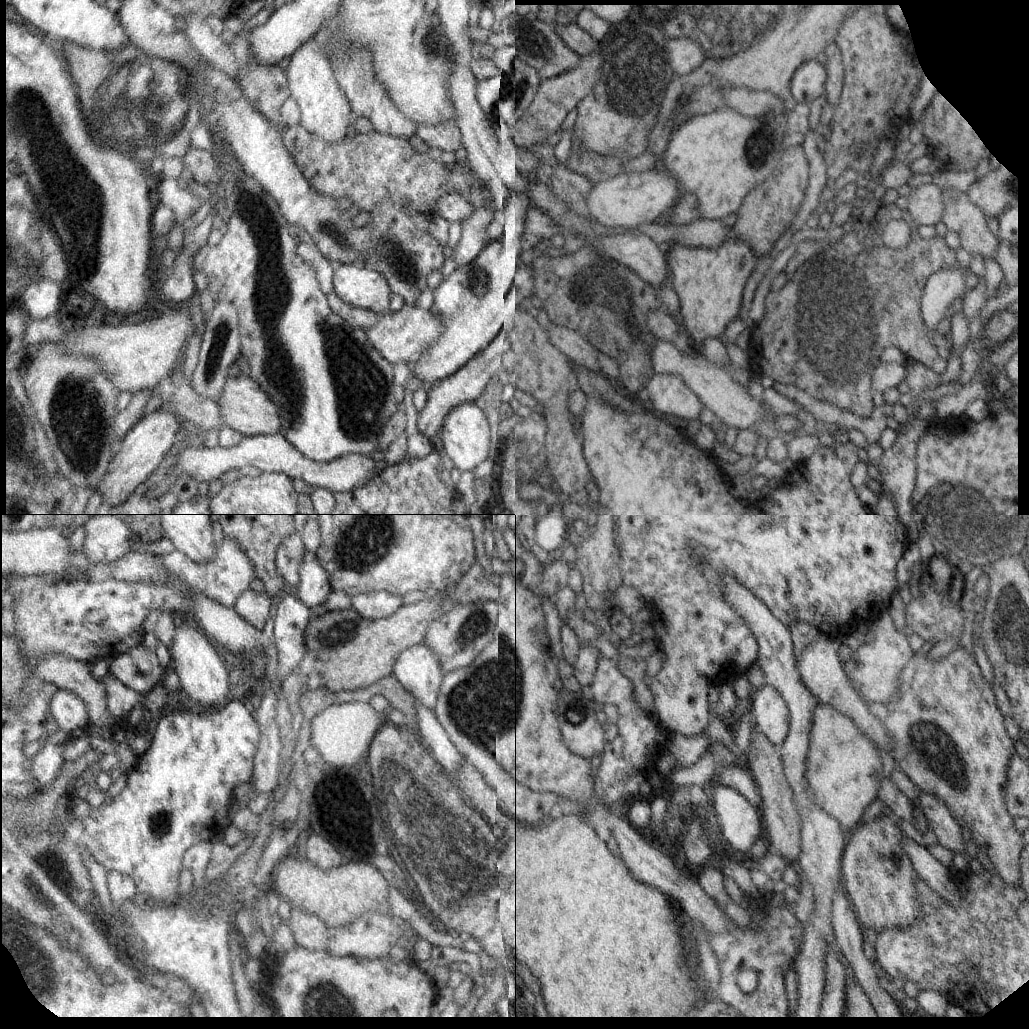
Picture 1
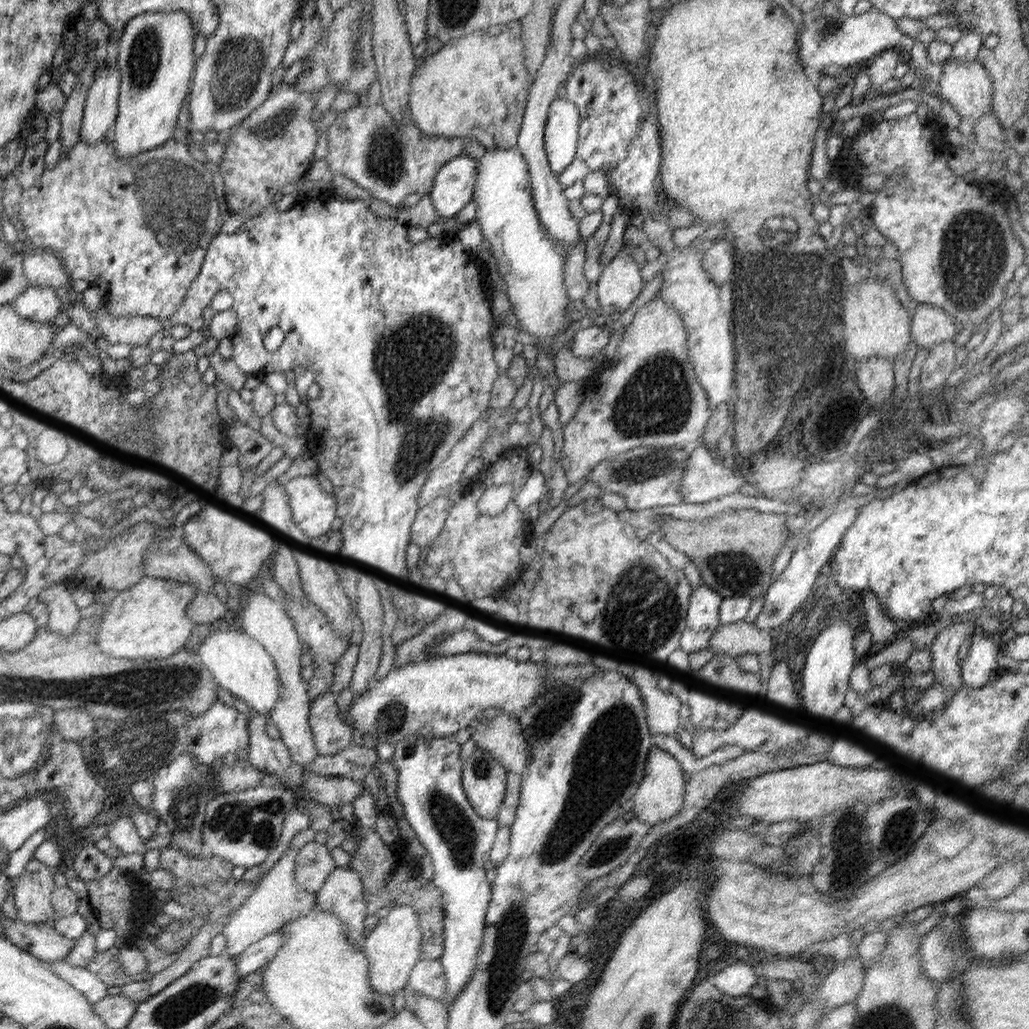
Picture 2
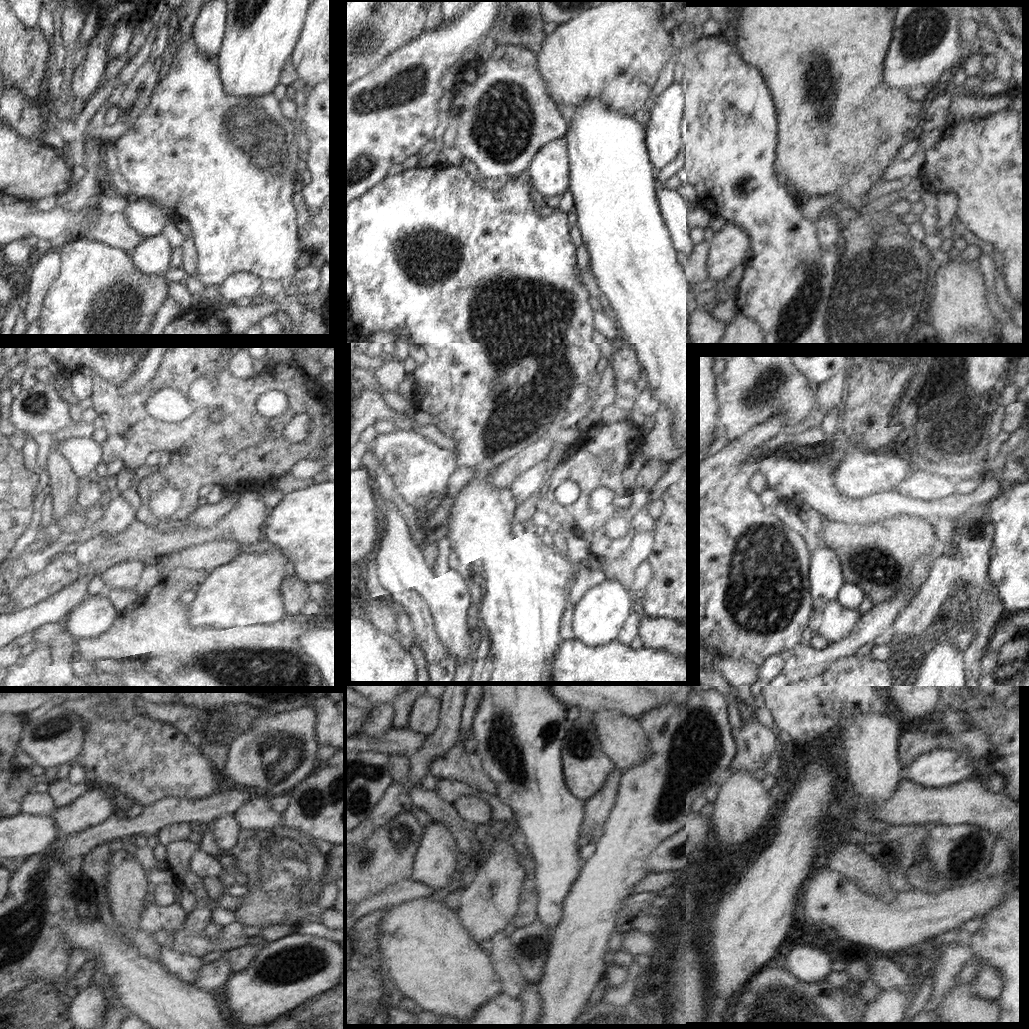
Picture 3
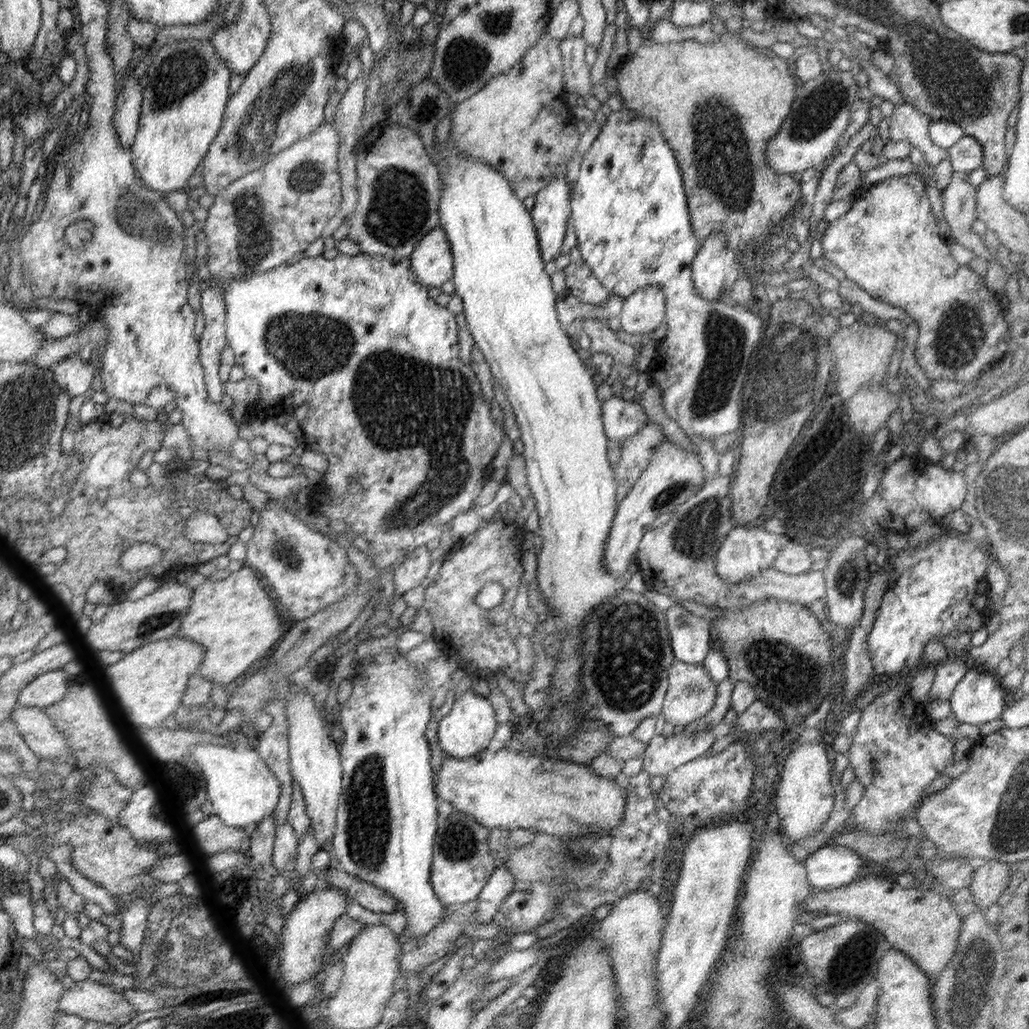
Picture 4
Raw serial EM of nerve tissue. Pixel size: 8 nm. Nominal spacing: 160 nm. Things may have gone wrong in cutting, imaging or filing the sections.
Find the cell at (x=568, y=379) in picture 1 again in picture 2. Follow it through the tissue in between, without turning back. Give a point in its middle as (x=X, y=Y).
(x=429, y=522)

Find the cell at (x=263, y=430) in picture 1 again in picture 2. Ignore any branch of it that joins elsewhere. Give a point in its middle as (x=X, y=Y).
(x=659, y=797)

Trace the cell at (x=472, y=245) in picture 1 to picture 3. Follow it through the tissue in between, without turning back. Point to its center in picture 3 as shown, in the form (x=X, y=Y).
(x=405, y=741)

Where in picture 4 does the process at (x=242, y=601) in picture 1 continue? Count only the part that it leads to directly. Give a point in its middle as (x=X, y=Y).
(x=691, y=693)

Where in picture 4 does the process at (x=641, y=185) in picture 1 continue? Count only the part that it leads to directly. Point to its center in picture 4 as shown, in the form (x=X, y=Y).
(x=243, y=793)

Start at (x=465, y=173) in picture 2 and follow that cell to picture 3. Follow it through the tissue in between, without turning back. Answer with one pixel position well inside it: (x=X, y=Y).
(x=549, y=171)

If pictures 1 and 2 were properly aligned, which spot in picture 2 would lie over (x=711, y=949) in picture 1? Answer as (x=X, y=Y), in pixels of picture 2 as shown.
(x=665, y=40)

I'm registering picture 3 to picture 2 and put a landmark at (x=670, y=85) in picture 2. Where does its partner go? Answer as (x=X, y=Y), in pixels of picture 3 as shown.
(x=774, y=81)

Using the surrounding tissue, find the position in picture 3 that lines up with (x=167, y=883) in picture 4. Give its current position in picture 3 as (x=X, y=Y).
(x=250, y=812)

